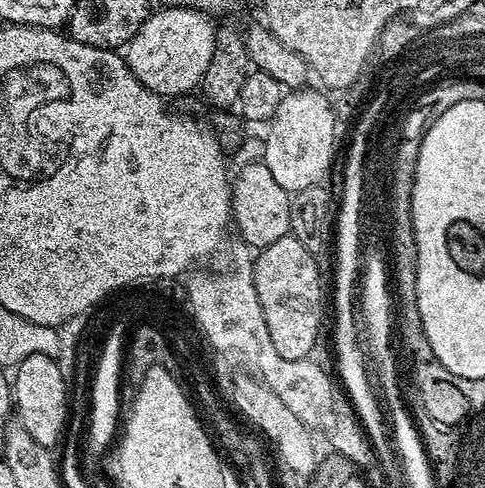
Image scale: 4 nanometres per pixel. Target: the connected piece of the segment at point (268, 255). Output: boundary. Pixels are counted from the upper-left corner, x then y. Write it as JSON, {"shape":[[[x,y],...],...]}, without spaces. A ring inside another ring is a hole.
{"shape":[[[291,235],[271,243],[256,254],[253,263],[253,281],[263,311],[271,341],[284,359],[304,362],[317,345],[321,320],[327,311],[327,293],[321,286],[318,258]]]}

